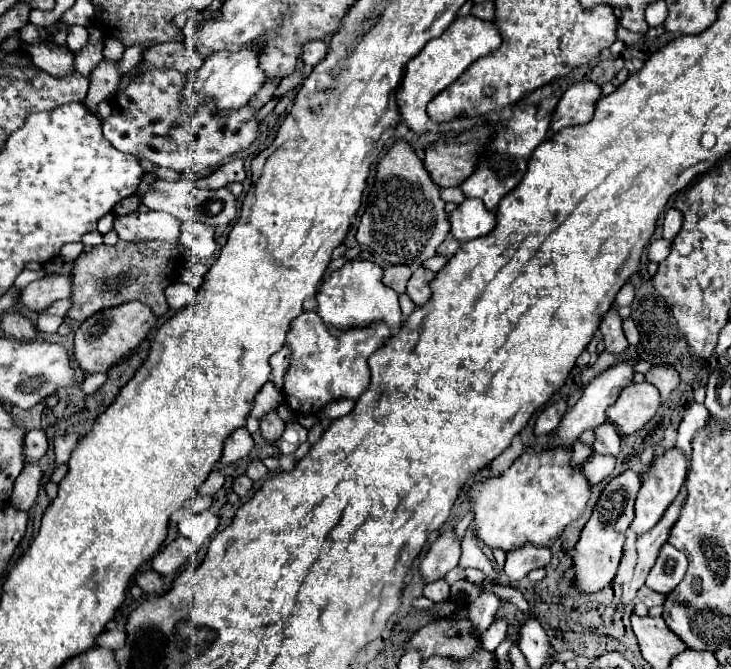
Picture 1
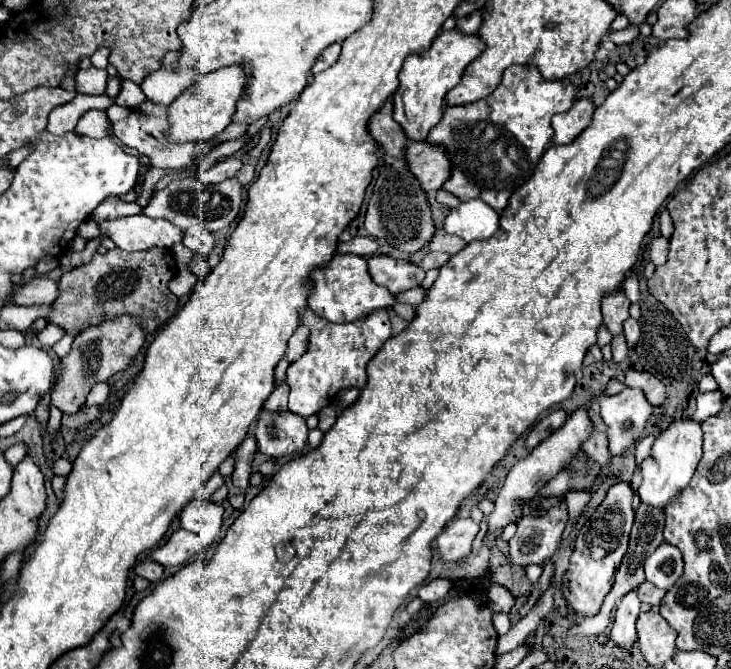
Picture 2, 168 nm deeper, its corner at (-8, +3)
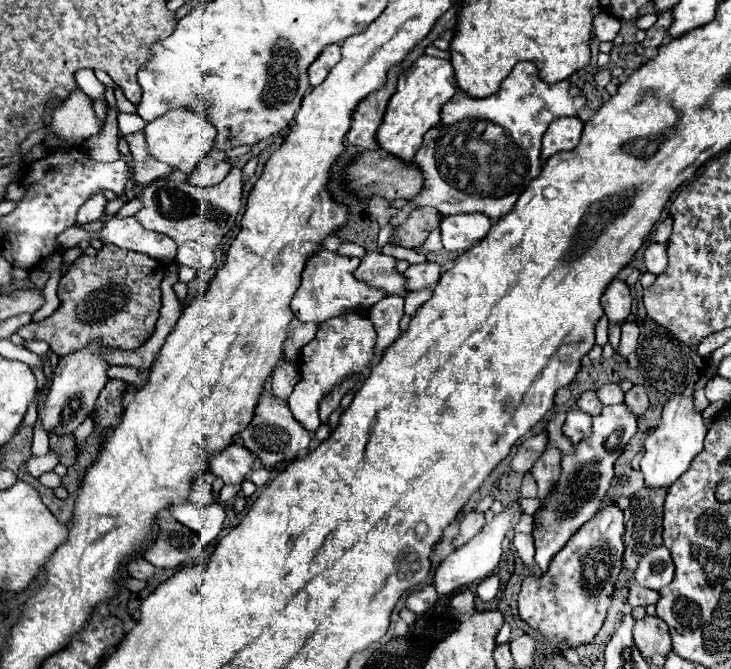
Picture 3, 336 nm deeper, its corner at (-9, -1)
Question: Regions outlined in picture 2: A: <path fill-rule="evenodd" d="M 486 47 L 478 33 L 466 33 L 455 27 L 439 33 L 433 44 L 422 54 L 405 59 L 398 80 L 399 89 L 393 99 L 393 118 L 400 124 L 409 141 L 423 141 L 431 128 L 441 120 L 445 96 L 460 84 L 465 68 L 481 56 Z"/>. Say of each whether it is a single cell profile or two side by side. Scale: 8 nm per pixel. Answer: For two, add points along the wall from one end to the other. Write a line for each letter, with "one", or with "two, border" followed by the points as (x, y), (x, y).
A: one

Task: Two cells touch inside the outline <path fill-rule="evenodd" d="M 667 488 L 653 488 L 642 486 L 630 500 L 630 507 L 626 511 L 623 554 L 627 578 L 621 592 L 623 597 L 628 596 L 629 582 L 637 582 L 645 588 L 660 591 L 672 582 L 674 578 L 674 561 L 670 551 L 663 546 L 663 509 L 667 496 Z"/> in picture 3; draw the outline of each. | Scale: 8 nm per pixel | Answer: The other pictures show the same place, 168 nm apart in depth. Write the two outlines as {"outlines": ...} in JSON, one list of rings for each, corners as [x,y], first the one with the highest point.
{"outlines":[[[[642,486],[630,500],[630,507],[626,511],[625,521],[625,534],[623,537],[623,544],[625,552],[623,554],[625,561],[625,567],[627,567],[627,578],[621,592],[623,597],[628,596],[629,582],[634,582],[633,573],[638,566],[638,560],[641,560],[642,555],[646,555],[646,552],[652,550],[652,548],[663,545],[663,509],[665,499],[667,496],[667,488],[653,488]]],[[[665,546],[652,548],[638,560],[633,578],[637,584],[660,591],[672,582],[674,578],[674,561],[670,551]]]]}

